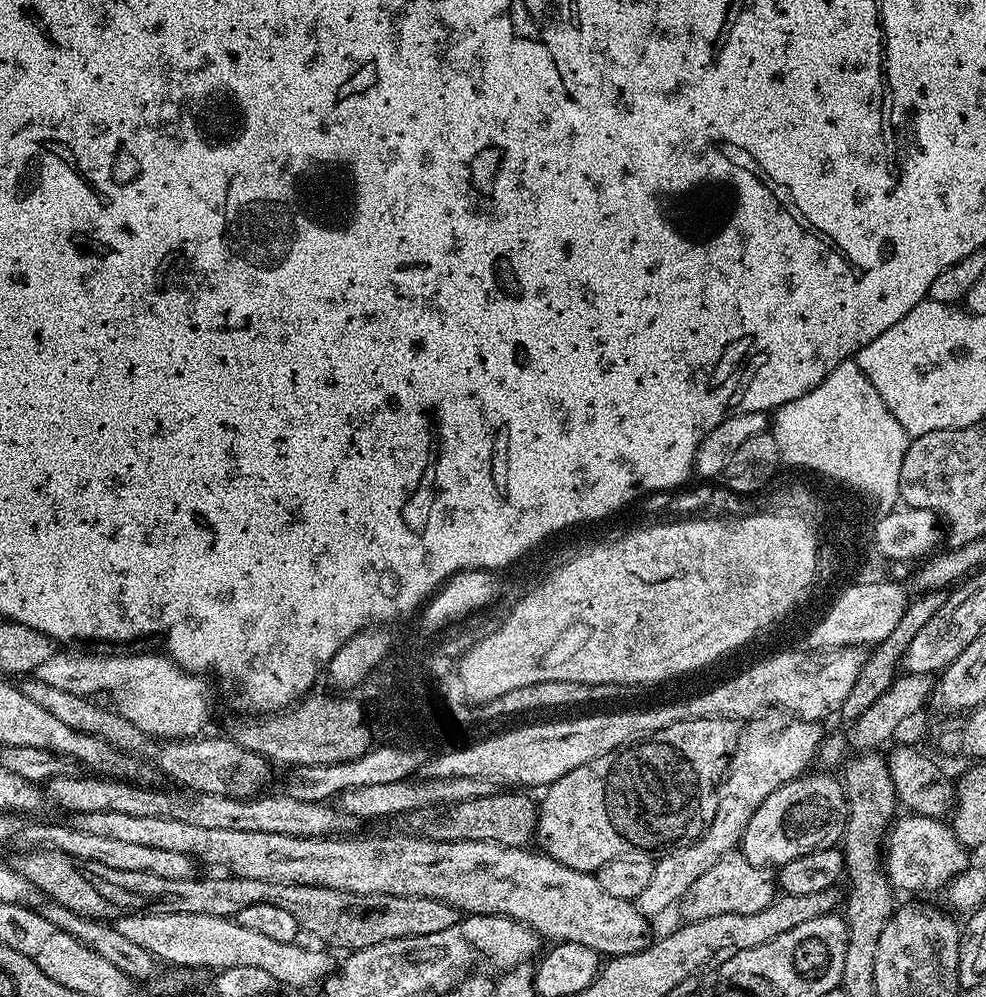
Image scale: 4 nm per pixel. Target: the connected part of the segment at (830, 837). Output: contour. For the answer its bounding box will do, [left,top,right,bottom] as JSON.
[738,772,848,866]

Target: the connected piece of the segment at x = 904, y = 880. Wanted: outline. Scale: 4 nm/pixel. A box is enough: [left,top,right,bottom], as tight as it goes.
[882,814,970,893]

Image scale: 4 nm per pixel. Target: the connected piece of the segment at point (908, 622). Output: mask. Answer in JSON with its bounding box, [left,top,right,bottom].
[839,591,945,722]

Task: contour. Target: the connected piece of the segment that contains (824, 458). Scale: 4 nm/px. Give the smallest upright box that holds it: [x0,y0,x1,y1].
[770,359,910,513]

